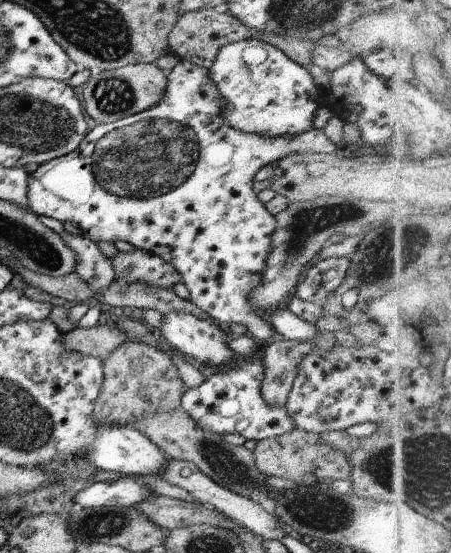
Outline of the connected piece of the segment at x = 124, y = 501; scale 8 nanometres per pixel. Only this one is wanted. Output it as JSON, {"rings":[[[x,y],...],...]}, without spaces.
{"rings":[[[121,476],[111,481],[97,481],[74,496],[73,507],[77,509],[101,509],[105,507],[137,508],[142,501],[153,498],[152,491],[131,476]]]}

